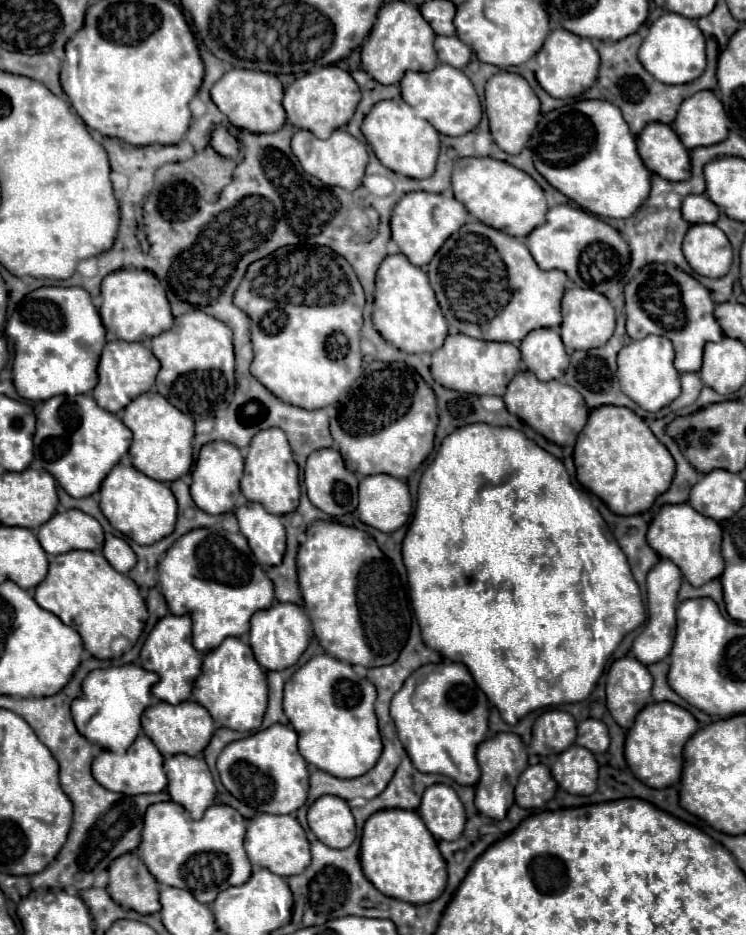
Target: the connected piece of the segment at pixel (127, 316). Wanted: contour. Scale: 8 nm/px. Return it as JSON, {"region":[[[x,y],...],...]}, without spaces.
{"region":[[[117,270],[103,278],[101,282],[103,304],[99,308],[103,326],[109,332],[115,332],[117,338],[127,342],[141,342],[153,338],[161,332],[167,332],[173,326],[173,314],[169,300],[157,276],[149,270]]]}

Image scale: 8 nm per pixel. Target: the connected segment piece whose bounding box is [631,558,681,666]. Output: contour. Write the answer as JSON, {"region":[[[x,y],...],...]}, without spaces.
{"region":[[[661,560],[655,564],[649,574],[647,574],[647,608],[649,608],[649,622],[643,628],[643,632],[635,638],[631,654],[639,658],[639,662],[655,664],[663,658],[669,656],[671,646],[673,646],[673,632],[675,632],[675,622],[673,622],[673,608],[677,608],[677,592],[681,586],[681,570],[675,566],[671,560]]]}

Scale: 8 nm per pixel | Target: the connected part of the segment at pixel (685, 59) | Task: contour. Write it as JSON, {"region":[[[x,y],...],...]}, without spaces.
{"region":[[[667,12],[649,26],[649,34],[639,48],[639,62],[643,62],[643,68],[649,74],[655,74],[659,82],[667,82],[669,86],[693,82],[695,78],[699,78],[699,74],[703,74],[705,64],[707,64],[705,62],[705,36],[695,26],[693,20],[683,18],[681,14]]]}

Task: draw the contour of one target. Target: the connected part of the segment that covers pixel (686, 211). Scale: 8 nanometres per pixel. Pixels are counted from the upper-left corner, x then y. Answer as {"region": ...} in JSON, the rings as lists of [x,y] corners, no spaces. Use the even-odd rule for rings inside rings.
{"region":[[[691,194],[683,198],[681,212],[689,224],[705,224],[719,218],[719,208],[709,200],[707,194]]]}

